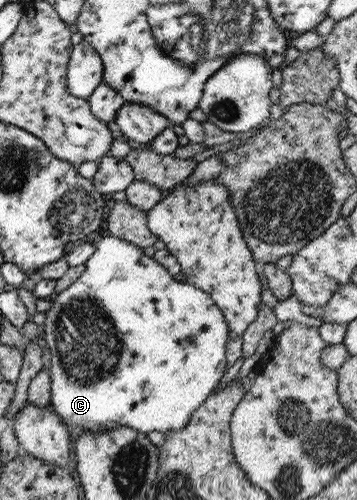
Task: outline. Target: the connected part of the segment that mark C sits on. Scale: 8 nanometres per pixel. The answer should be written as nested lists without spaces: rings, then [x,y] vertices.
[[[111,235],[101,237],[94,244],[94,251],[84,262],[83,272],[65,290],[58,292],[50,301],[51,306],[45,311],[41,331],[45,339],[46,361],[51,382],[49,400],[51,408],[73,430],[99,432],[126,426],[142,432],[167,432],[183,428],[190,412],[193,412],[212,392],[226,371],[225,346],[228,343],[228,326],[222,312],[216,307],[211,297],[187,282],[175,281],[173,277],[153,257],[147,256],[142,249]]]

